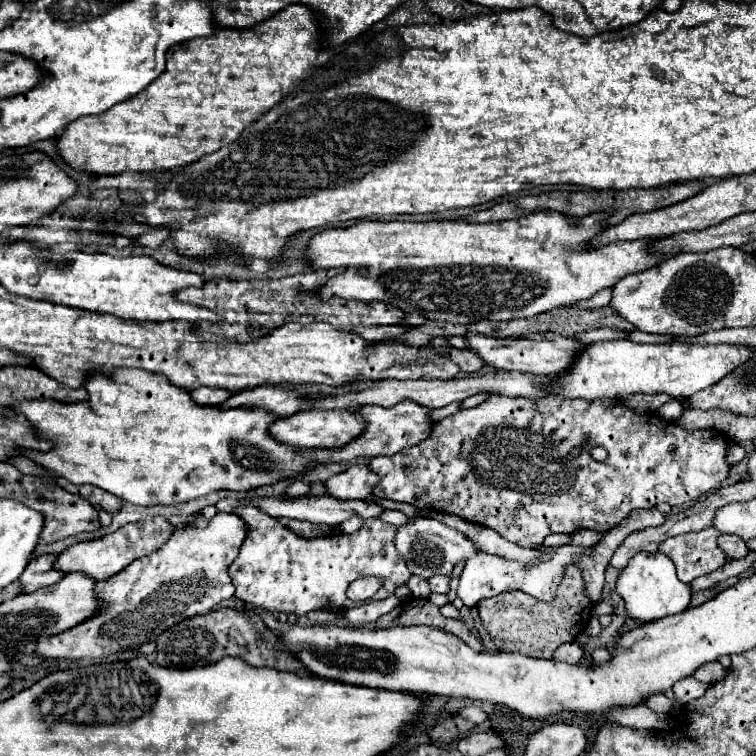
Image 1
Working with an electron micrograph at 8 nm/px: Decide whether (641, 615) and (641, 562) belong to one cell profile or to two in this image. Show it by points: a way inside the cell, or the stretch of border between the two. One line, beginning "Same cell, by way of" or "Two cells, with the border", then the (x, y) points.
Same cell, by way of (643, 610), (636, 578)

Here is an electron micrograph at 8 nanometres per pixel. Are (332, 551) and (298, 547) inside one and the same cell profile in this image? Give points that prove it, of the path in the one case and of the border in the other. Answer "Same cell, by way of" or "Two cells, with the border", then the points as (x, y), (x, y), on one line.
Same cell, by way of (305, 553)

